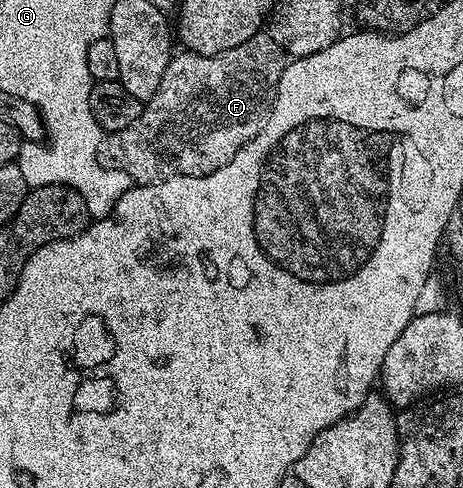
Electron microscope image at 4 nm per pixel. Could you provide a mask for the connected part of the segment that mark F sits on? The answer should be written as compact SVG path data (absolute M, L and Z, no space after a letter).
M259 32L256 36L252 36L252 40L244 40L244 44L236 44L236 48L228 48L228 52L220 52L219 54L191 54L189 52L175 53L170 59L168 68L164 72L164 80L160 80L160 88L156 88L156 96L152 96L149 102L142 107L142 115L132 124L128 124L128 128L113 131L105 139L104 154L106 154L111 163L117 169L128 172L131 179L135 183L147 186L153 182L159 182L165 178L172 176L208 176L212 172L216 172L220 168L224 168L224 164L228 164L236 156L236 152L240 152L240 148L244 148L244 144L248 144L254 137L262 131L264 124L268 124L270 113L274 107L274 97L278 91L280 84L280 76L284 72L288 61L287 53L277 45L270 37L269 33Z

